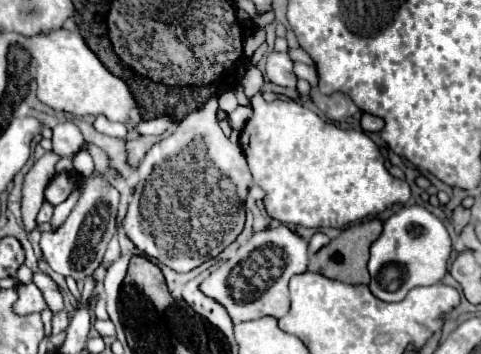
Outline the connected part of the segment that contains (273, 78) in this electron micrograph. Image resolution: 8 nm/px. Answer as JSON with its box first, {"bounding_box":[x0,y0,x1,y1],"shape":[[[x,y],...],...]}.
{"bounding_box":[266,53,296,87],"shape":[[[268,53],[266,57],[266,77],[270,83],[280,87],[296,87],[296,75],[292,71],[292,59],[288,53]]]}

